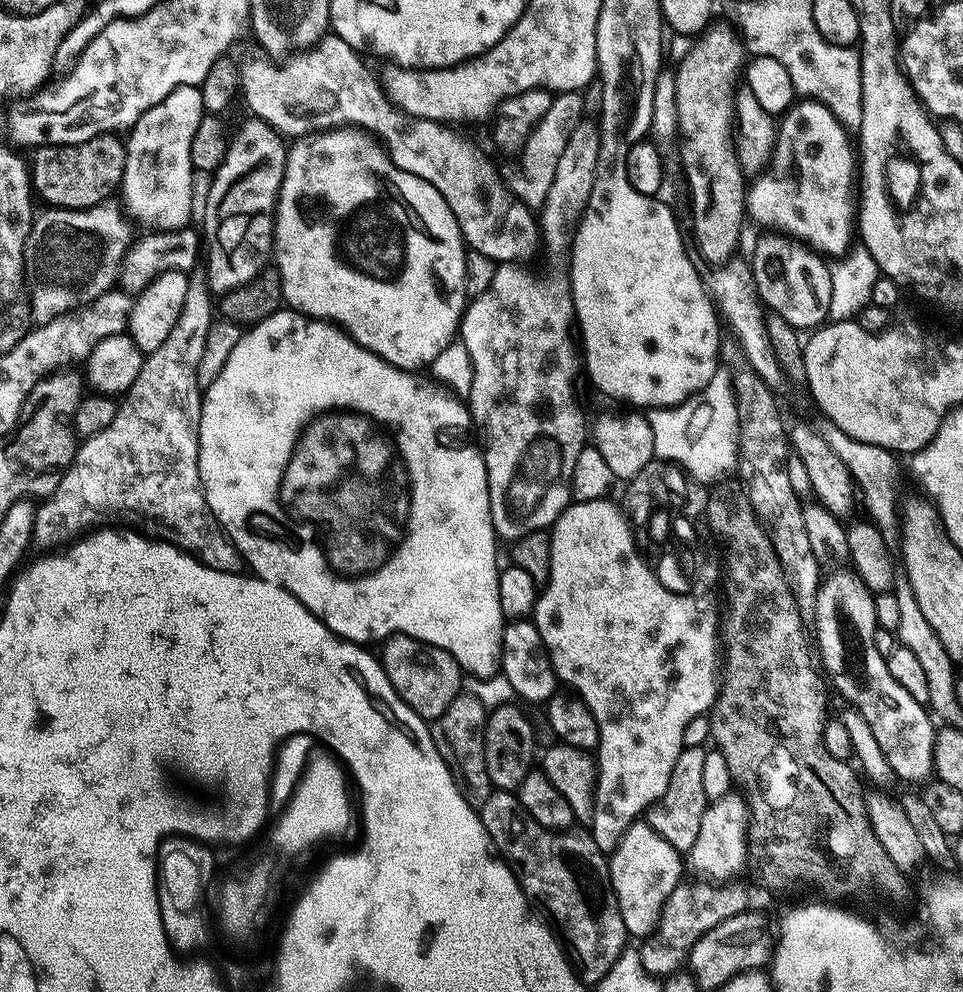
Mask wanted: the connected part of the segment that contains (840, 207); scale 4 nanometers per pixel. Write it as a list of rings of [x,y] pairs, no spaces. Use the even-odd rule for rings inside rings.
[[[801,99],[799,102],[793,103],[792,107],[789,108],[787,112],[783,113],[778,120],[778,127],[776,129],[776,144],[780,147],[780,152],[778,152],[780,156],[778,156],[778,168],[772,168],[776,171],[774,182],[770,182],[770,184],[768,184],[768,178],[766,178],[766,180],[762,179],[762,182],[758,182],[760,184],[758,188],[754,186],[754,190],[746,190],[746,212],[750,217],[750,220],[753,220],[753,222],[756,224],[761,224],[761,226],[764,227],[764,230],[779,230],[781,233],[787,234],[807,244],[809,248],[821,254],[827,254],[829,257],[832,255],[832,258],[843,257],[845,253],[849,251],[850,245],[853,243],[853,241],[851,242],[852,236],[854,240],[854,185],[858,180],[858,156],[854,151],[853,137],[851,140],[851,138],[848,136],[851,136],[849,129],[845,128],[843,124],[839,124],[834,118],[834,114],[830,114],[830,110],[826,110],[826,106],[822,106],[816,100]],[[784,146],[786,146],[786,148],[790,148],[792,153],[800,152],[800,154],[806,154],[804,178],[808,178],[808,180],[804,180],[804,182],[802,182],[802,186],[800,186],[800,192],[802,192],[802,194],[798,192],[798,196],[790,196],[790,190],[788,190],[788,196],[784,196],[784,194],[786,194],[784,184],[782,184],[782,186],[776,186],[776,182],[778,182],[778,184],[780,184],[780,182],[794,182],[794,175],[792,176],[792,180],[784,176],[784,174],[786,174],[786,172],[784,172],[786,168],[784,168],[784,160],[780,160],[780,158],[784,158]],[[806,184],[810,184],[814,190],[802,190],[802,188],[806,188]]]

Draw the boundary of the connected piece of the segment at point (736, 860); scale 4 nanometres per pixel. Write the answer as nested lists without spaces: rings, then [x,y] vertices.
[[[731,790],[718,801],[709,803],[702,814],[702,827],[698,829],[698,838],[694,846],[686,853],[686,864],[708,882],[732,882],[749,863],[749,805],[739,791]]]

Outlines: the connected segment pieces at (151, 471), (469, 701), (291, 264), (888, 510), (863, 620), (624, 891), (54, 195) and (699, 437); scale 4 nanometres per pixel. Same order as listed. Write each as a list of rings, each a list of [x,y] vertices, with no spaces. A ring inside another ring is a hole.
[[[196,275],[188,277],[186,302],[182,306],[182,314],[178,314],[178,322],[174,322],[174,330],[170,330],[166,342],[162,342],[158,350],[145,355],[142,370],[119,401],[114,420],[105,429],[81,441],[58,486],[43,501],[44,508],[43,504],[37,507],[32,544],[44,548],[40,550],[59,549],[81,534],[111,522],[116,526],[127,526],[153,540],[173,544],[219,572],[236,572],[241,567],[240,557],[233,555],[236,547],[229,539],[220,538],[222,530],[212,517],[198,470],[202,389],[196,371],[208,331],[214,322],[214,304],[208,301],[207,279]]]
[[[459,694],[450,702],[450,706],[447,706],[444,716],[431,721],[430,724],[432,741],[438,754],[442,754],[442,762],[446,762],[462,798],[466,798],[470,807],[477,810],[484,805],[486,798],[490,798],[490,794],[494,791],[480,745],[482,736],[479,731],[476,733],[476,728],[472,725],[472,720],[480,720],[484,715],[486,715],[486,709],[478,698]]]
[[[332,126],[329,132],[313,131],[301,136],[289,147],[284,181],[276,203],[276,226],[274,229],[274,268],[280,274],[284,304],[287,307],[313,316],[316,320],[327,320],[357,340],[366,350],[378,354],[386,362],[405,372],[415,373],[416,368],[427,369],[446,350],[446,346],[457,339],[458,329],[466,307],[464,279],[466,278],[466,245],[464,233],[456,220],[446,198],[428,181],[398,169],[387,152],[371,135],[351,126]]]
[[[827,418],[821,419],[818,431],[826,446],[842,458],[842,466],[852,475],[852,483],[856,485],[862,508],[868,511],[867,519],[875,524],[882,534],[882,538],[889,545],[895,545],[900,539],[900,514],[902,511],[902,496],[896,493],[896,460],[897,453],[889,452],[882,446],[874,446],[866,442],[851,440],[845,432],[838,430],[834,422]]]
[[[849,570],[849,572],[832,572],[823,577],[823,579],[819,582],[819,588],[816,591],[816,618],[814,621],[814,628],[816,628],[816,642],[814,638],[814,644],[820,647],[820,656],[818,652],[818,660],[822,665],[824,663],[823,671],[826,673],[828,671],[827,679],[830,681],[832,679],[832,684],[837,688],[838,691],[841,692],[842,695],[848,699],[847,703],[851,705],[851,707],[855,708],[857,712],[862,714],[862,718],[866,718],[866,722],[870,722],[870,730],[874,730],[874,738],[878,738],[878,742],[882,745],[888,746],[885,747],[884,753],[886,754],[886,758],[890,762],[890,766],[892,767],[893,777],[897,781],[899,780],[909,780],[912,784],[920,784],[923,785],[925,781],[924,779],[927,776],[931,777],[933,775],[934,769],[932,767],[932,763],[934,762],[934,738],[936,737],[937,729],[935,727],[932,728],[932,720],[933,717],[930,715],[929,709],[925,707],[925,705],[919,704],[917,700],[914,698],[910,698],[910,694],[906,694],[906,690],[902,690],[902,686],[898,686],[898,682],[894,682],[894,678],[890,678],[890,670],[888,669],[888,662],[886,657],[882,654],[878,654],[877,648],[874,647],[874,630],[876,627],[876,619],[874,618],[874,602],[876,601],[876,596],[874,593],[868,589],[863,582],[860,580],[860,577],[856,574],[855,571]],[[912,739],[916,739],[916,744],[920,748],[891,748],[892,743],[900,744],[908,744]]]
[[[637,822],[625,830],[618,846],[610,853],[608,876],[612,879],[618,910],[622,910],[622,922],[626,922],[629,937],[651,936],[667,899],[682,884],[680,875],[683,872],[686,872],[686,864],[681,852],[674,850],[674,846],[670,846],[670,842],[666,842],[648,823]]]
[[[105,134],[103,136],[95,136],[90,138],[86,142],[81,144],[58,144],[55,146],[45,146],[42,148],[35,149],[34,155],[36,156],[33,160],[30,160],[30,179],[32,181],[32,187],[34,189],[35,195],[40,196],[45,200],[45,205],[55,206],[59,208],[88,208],[94,206],[96,203],[101,203],[106,199],[109,199],[113,195],[112,191],[115,193],[120,187],[120,182],[124,178],[124,167],[126,166],[126,144],[119,135],[116,134]]]
[[[717,367],[714,378],[700,392],[695,392],[688,400],[675,404],[672,408],[653,408],[647,413],[648,425],[653,431],[654,452],[661,460],[669,460],[672,466],[683,470],[693,481],[709,482],[716,480],[723,472],[737,467],[740,454],[739,412],[735,390],[732,385],[732,372],[727,367]]]

